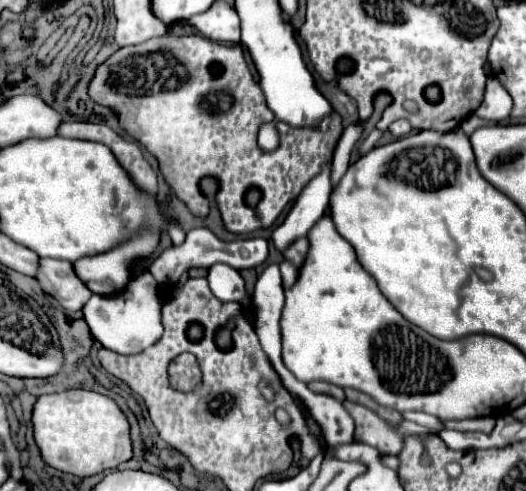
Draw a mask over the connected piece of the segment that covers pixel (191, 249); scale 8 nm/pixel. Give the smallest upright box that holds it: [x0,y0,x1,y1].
[149,227,269,283]

